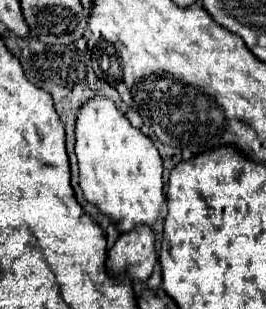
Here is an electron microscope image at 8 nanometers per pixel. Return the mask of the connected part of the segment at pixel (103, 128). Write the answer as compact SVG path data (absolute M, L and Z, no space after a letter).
M95 96L81 106L77 116L77 160L79 186L85 200L115 224L119 234L137 226L153 226L159 218L163 196L163 166L155 144L115 108L107 98Z

